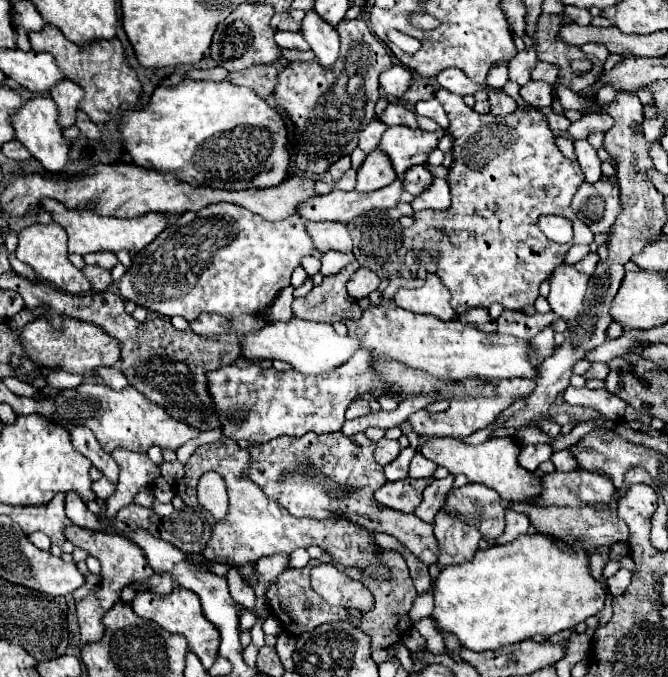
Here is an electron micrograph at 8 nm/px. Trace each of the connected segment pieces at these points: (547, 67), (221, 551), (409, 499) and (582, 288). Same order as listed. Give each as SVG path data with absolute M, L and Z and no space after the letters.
M538 62L536 68L532 70L532 80L544 80L552 86L558 86L558 66L548 64L548 62Z
M226 440L224 444L220 444L220 446L216 446L216 444L204 444L204 446L200 446L192 456L190 456L190 460L186 462L186 476L182 478L182 482L178 482L176 484L176 494L188 504L188 506L192 506L192 508L200 508L200 504L198 504L198 500L196 500L196 494L194 494L194 490L196 490L196 484L198 484L198 480L200 480L200 476L204 474L204 472L210 472L210 470L214 470L214 472L218 472L222 478L224 478L224 482L226 482L226 488L228 488L228 498L230 498L230 514L228 514L228 518L224 520L224 522L216 522L214 518L210 518L208 514L206 514L206 518L208 518L208 522L212 524L212 538L210 538L210 542L206 544L206 548L204 548L204 556L208 558L208 560L212 560L212 562L220 562L220 564L236 564L236 566L246 566L246 564L254 564L254 562L258 562L260 558L264 558L264 556L274 556L274 554L290 554L290 552L294 552L296 548L310 548L310 546L320 546L324 552L328 552L338 564L342 564L344 568L358 568L364 576L368 576L368 578L376 578L376 580L392 580L392 570L390 568L386 568L384 564L382 564L382 560L380 560L380 552L378 552L378 544L374 542L374 538L372 538L372 532L364 532L358 524L352 524L350 520L344 520L344 518L328 518L328 520L314 520L314 518L296 518L296 516L292 516L284 506L280 506L280 504L276 504L276 500L272 500L270 496L266 496L262 490L260 490L260 486L258 484L252 484L252 480L248 480L248 476L244 476L244 470L248 468L248 464L250 464L250 458L248 458L248 450L242 450L234 440Z
M398 480L398 482L386 482L374 498L388 508L400 510L400 512L414 512L416 506L422 500L422 490L426 488L426 480Z
M558 266L550 276L548 304L552 312L566 320L580 316L580 308L584 308L588 278L590 276L578 272L572 266Z

